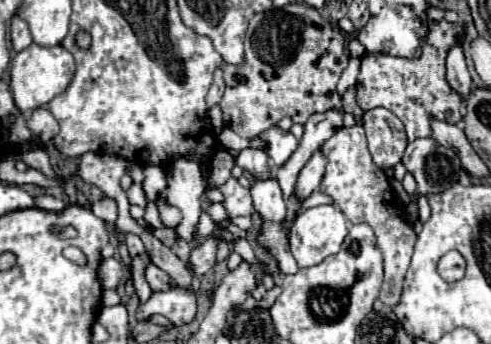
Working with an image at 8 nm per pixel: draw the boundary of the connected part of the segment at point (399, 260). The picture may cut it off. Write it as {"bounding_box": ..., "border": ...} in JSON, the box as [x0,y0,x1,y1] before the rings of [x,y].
{"bounding_box":[320,124,416,306],"border":[[[360,124],[352,128],[338,128],[334,136],[324,142],[322,150],[328,158],[328,166],[320,184],[320,192],[332,196],[352,224],[368,222],[374,228],[378,238],[378,248],[384,254],[384,284],[380,290],[380,300],[386,306],[394,306],[398,304],[398,298],[402,294],[402,282],[408,272],[414,238],[416,238],[414,230],[402,218],[402,208],[400,204],[396,204],[386,174],[378,166],[374,166],[364,136],[364,128]]]}

